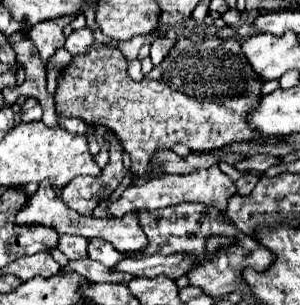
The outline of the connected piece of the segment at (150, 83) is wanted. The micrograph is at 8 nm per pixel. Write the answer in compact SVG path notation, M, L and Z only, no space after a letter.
M179 39L159 67L153 67L143 81L133 81L127 73L125 57L119 49L95 43L87 55L73 57L59 73L55 107L63 117L83 119L87 125L103 125L117 133L123 149L131 157L131 173L143 175L149 171L149 159L157 149L171 149L175 143L187 145L191 151L211 151L235 141L275 141L277 137L261 137L247 127L245 115L259 103L261 81L247 65L239 41L223 39Z

